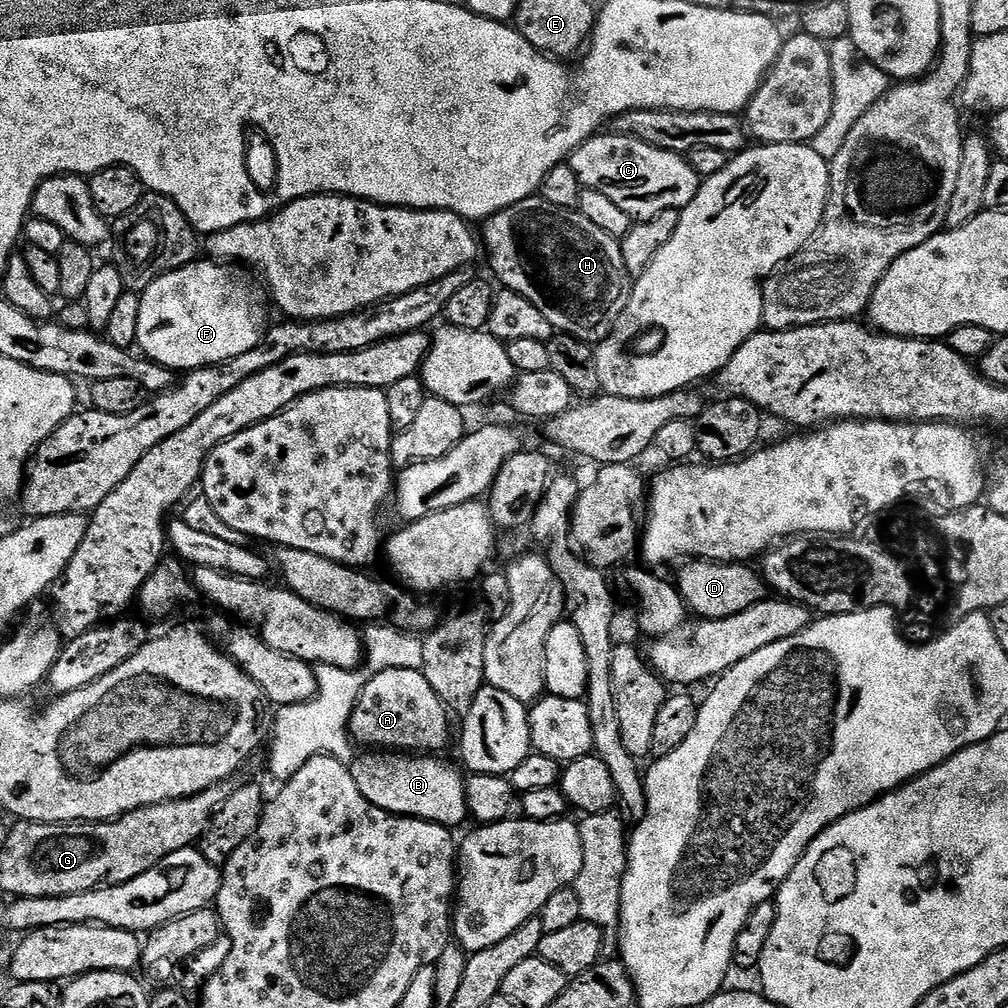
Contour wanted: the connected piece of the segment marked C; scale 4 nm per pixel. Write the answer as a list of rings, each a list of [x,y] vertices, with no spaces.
[[[597,134],[582,146],[578,146],[578,150],[570,157],[572,169],[574,174],[578,174],[584,188],[598,190],[598,194],[606,194],[606,198],[612,199],[620,209],[626,210],[626,214],[631,216],[633,221],[649,220],[654,218],[654,214],[662,214],[662,210],[684,208],[698,194],[702,178],[694,170],[691,159],[685,158],[678,152],[650,146],[633,136],[604,135]]]

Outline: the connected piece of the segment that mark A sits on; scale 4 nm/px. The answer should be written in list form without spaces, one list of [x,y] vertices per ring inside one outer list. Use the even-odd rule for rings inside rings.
[[[386,670],[375,673],[362,690],[352,711],[350,736],[372,750],[439,752],[448,742],[442,736],[442,714],[443,704],[423,671]]]

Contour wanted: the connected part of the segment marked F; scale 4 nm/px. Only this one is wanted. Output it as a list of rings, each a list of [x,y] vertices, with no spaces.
[[[211,258],[197,259],[185,268],[159,276],[150,282],[147,292],[140,293],[136,344],[148,359],[173,370],[205,368],[207,364],[217,364],[226,358],[238,358],[238,354],[254,350],[266,331],[269,320],[264,300],[266,304],[265,285],[247,267]]]

